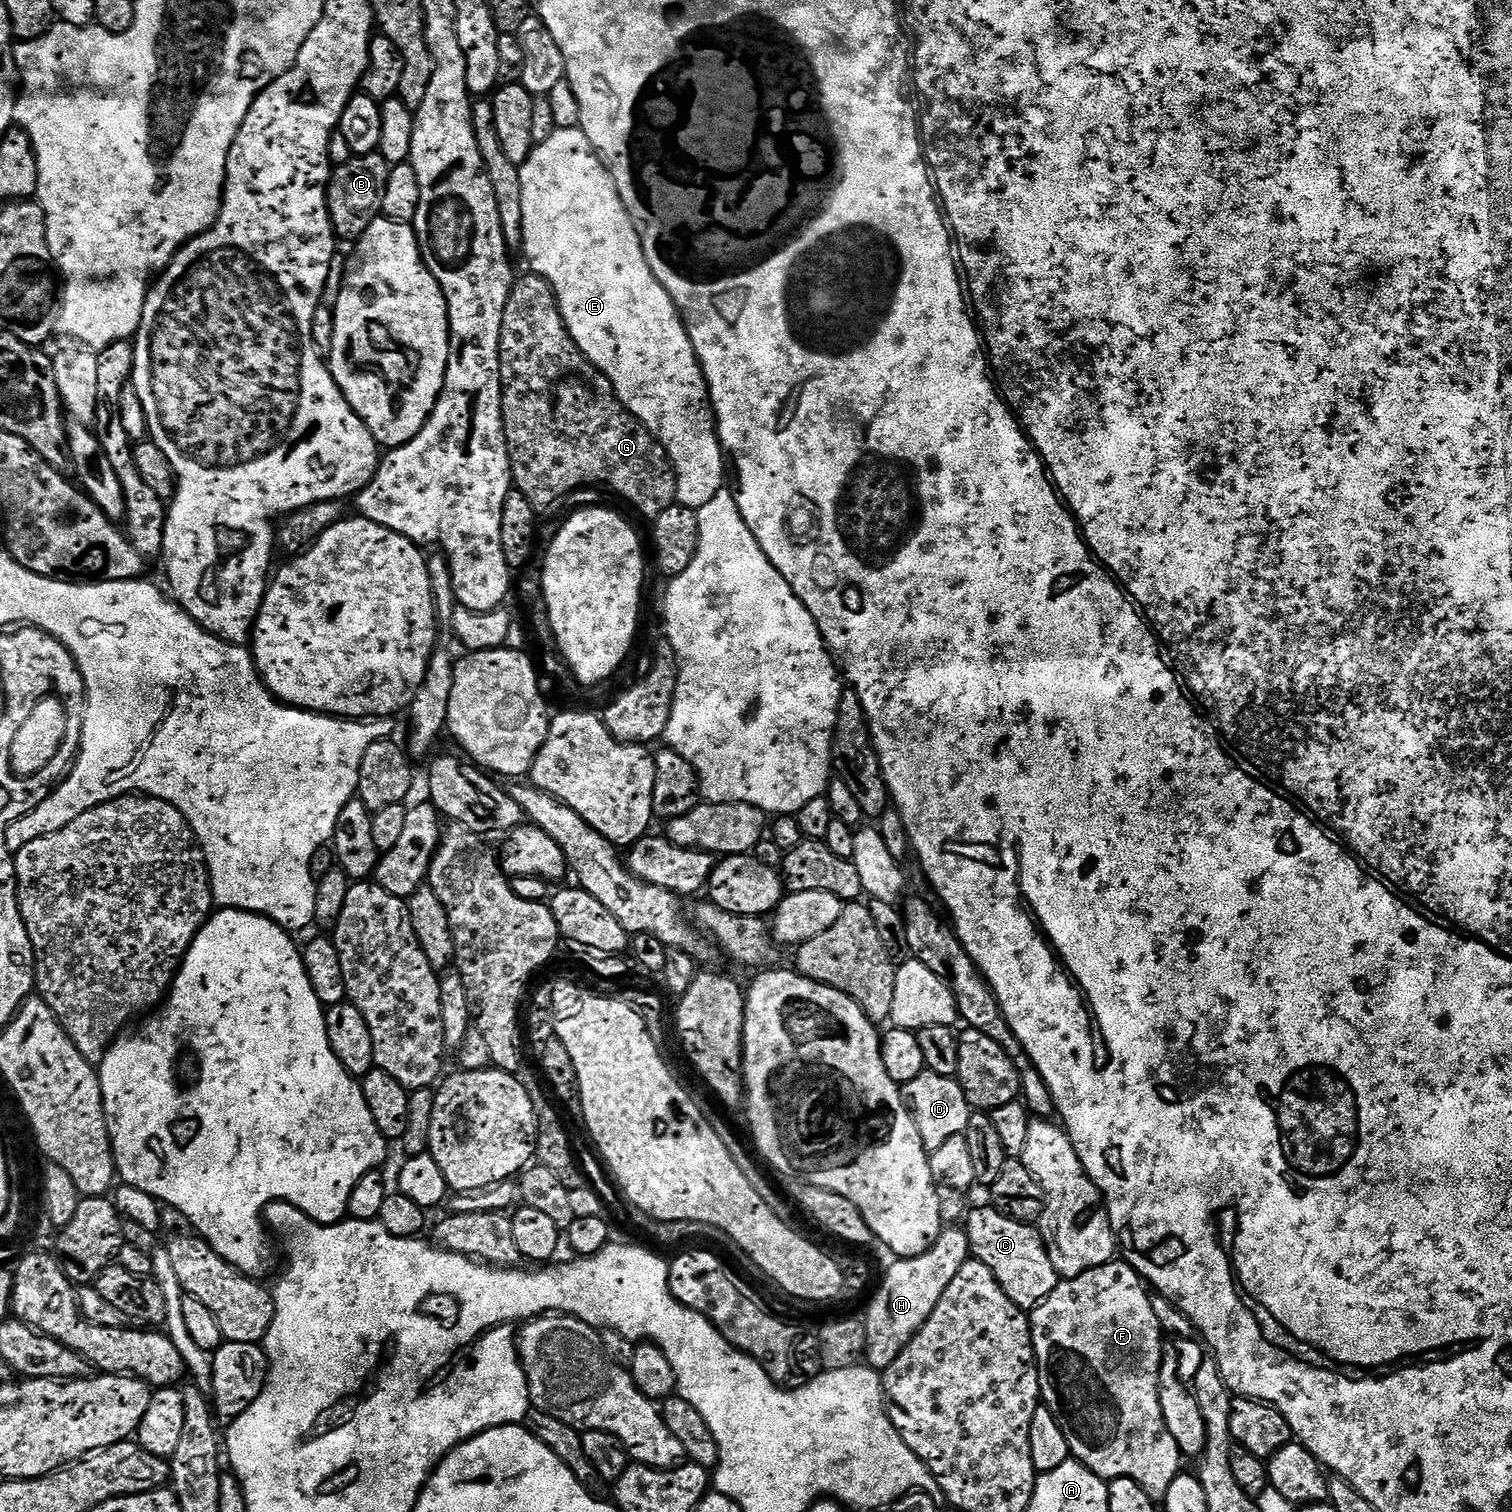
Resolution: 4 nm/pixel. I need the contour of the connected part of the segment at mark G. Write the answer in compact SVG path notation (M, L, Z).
M527 274L515 281L512 285L512 293L506 302L506 310L502 314L502 334L500 335L500 393L502 394L502 418L504 419L504 433L508 443L508 453L512 463L512 483L515 491L526 494L530 498L530 506L534 506L537 514L544 514L547 508L552 508L563 496L571 494L575 488L580 488L583 484L605 484L608 488L613 488L622 499L628 504L633 504L642 515L647 518L654 518L662 514L670 505L676 503L676 475L674 466L662 446L662 442L656 440L656 435L645 426L637 416L630 414L626 406L616 396L614 386L606 374L599 372L580 353L580 347L570 338L566 330L566 322L562 318L560 308L556 304L556 295L550 286L550 282L545 276Z

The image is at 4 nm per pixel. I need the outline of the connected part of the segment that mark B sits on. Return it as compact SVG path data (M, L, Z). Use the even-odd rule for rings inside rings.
M379 151L365 156L353 156L345 164L337 164L328 178L328 213L332 219L332 231L341 241L359 240L364 231L382 213L382 198L386 194L386 182L392 165L382 158Z

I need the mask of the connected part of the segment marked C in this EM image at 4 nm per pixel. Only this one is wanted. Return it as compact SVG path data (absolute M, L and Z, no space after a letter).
M995 1206L987 1207L973 1207L966 1217L971 1255L990 1266L994 1278L998 1278L1010 1302L1025 1310L1036 1308L1043 1300L1050 1298L1050 1294L1054 1294L1062 1279L1054 1270L1054 1262L1050 1262L1043 1235L1033 1225L1010 1218Z

